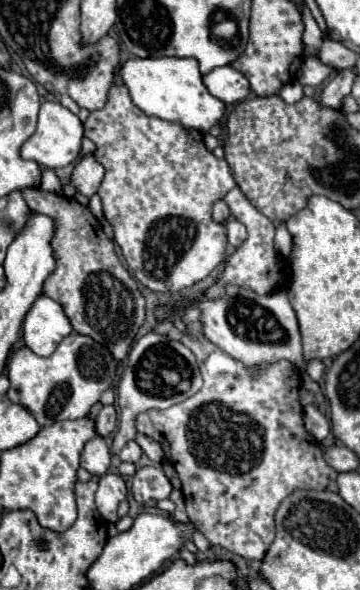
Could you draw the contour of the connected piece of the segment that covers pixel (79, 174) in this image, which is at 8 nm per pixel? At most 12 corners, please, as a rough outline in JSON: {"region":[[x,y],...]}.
{"region":[[83,156],[75,164],[71,182],[81,194],[93,196],[105,168]]}

